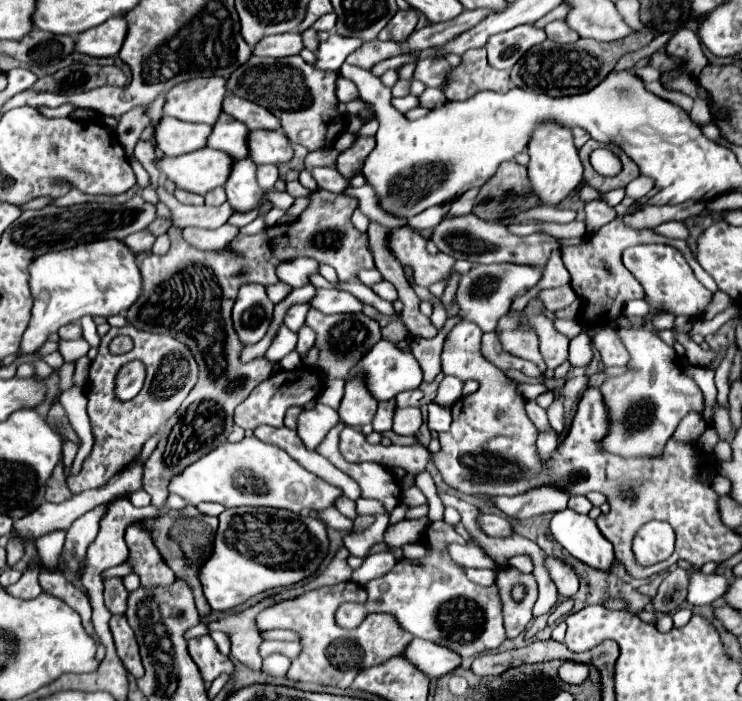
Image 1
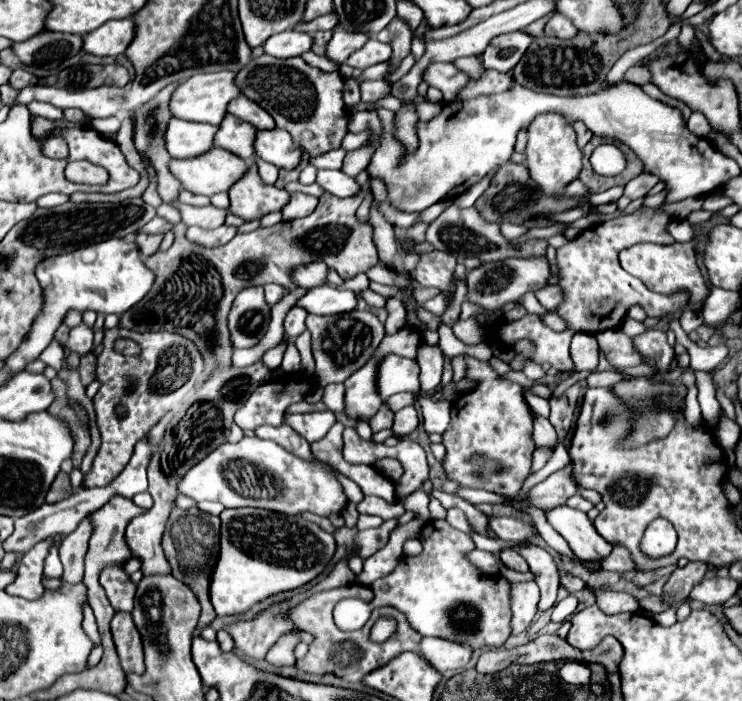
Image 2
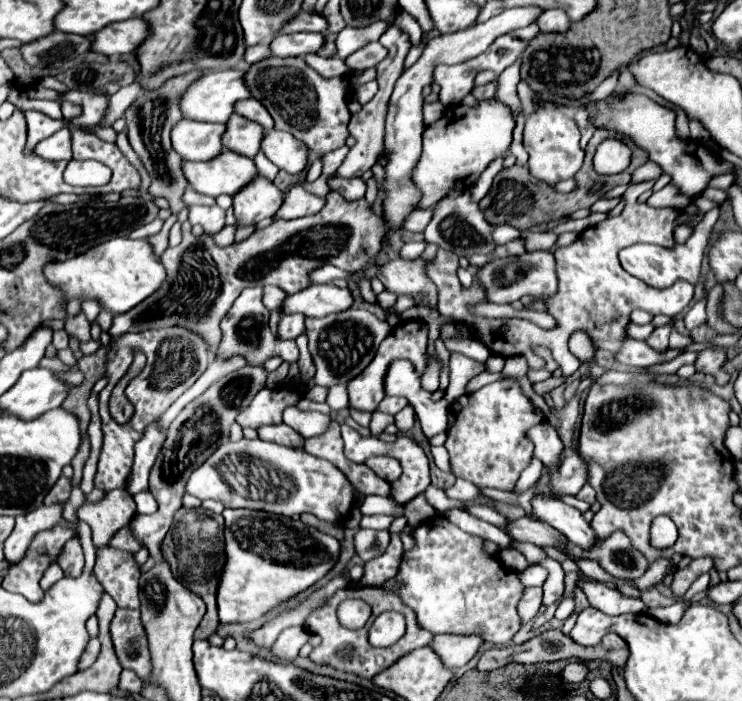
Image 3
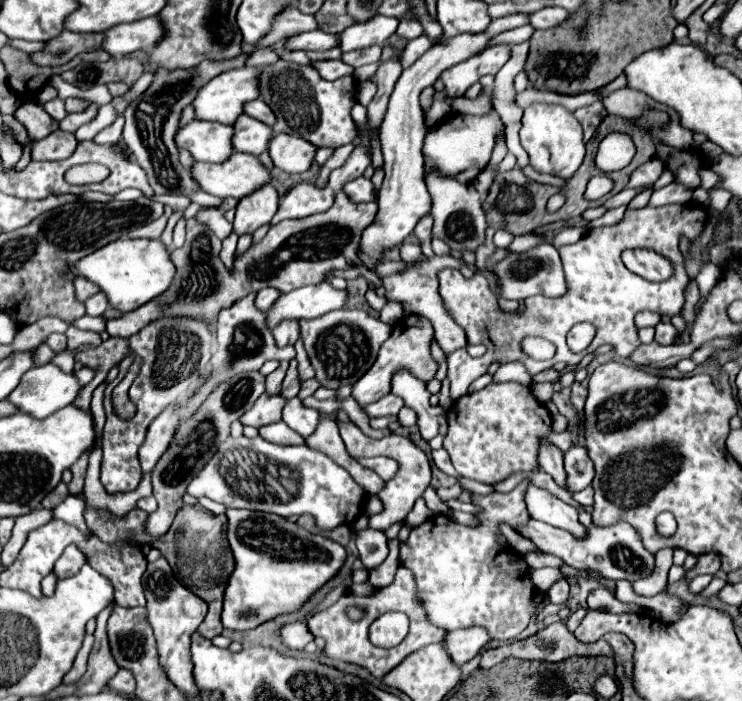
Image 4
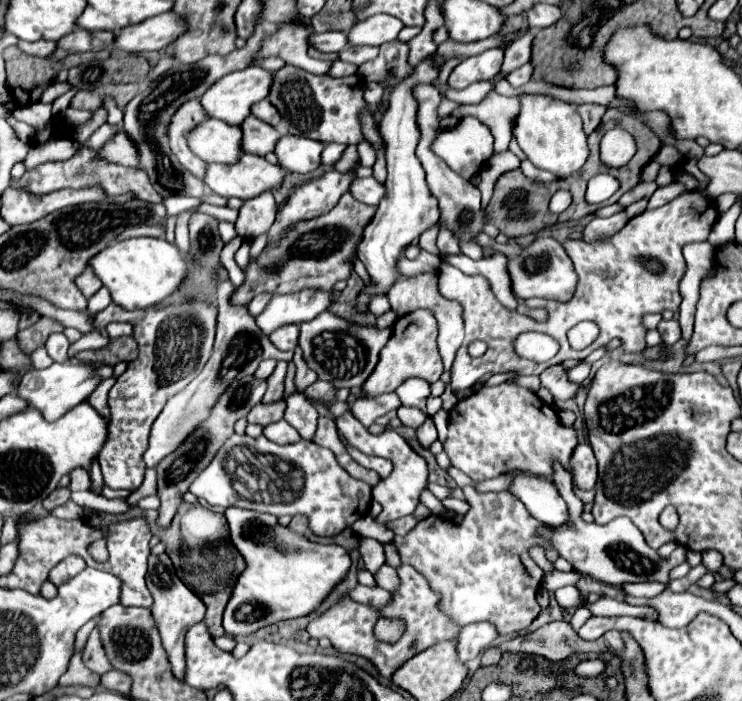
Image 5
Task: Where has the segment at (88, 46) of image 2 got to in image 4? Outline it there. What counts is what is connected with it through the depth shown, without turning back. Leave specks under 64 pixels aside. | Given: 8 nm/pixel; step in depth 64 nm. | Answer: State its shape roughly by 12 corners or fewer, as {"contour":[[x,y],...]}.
{"contour":[[158,18],[118,24],[104,32],[112,58],[148,50],[160,40]]}

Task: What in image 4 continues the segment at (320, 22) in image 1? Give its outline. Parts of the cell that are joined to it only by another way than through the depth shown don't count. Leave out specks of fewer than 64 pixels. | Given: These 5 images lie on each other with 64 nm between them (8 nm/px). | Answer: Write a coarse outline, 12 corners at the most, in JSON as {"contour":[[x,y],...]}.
{"contour":[[288,8],[278,16],[260,46],[274,46],[286,36],[316,28],[314,16]]}

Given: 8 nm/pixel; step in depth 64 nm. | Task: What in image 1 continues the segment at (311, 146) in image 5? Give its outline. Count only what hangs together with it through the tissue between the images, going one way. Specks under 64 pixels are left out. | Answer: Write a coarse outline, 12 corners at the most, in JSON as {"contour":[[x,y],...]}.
{"contour":[[280,130],[248,132],[248,158],[256,166],[292,158]]}

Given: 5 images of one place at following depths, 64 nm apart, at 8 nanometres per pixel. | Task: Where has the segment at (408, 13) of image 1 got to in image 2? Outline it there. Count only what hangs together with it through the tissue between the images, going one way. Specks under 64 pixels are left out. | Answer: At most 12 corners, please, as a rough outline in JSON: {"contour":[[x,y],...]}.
{"contour":[[402,18],[388,24],[376,38],[390,44],[394,66],[410,54],[412,30]]}

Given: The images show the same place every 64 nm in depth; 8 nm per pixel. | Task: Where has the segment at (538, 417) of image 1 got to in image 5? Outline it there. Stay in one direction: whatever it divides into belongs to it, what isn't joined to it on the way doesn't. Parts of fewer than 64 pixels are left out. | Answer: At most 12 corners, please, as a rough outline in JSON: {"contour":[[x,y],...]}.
{"contour":[[572,476],[552,480],[572,520],[538,536],[576,572],[600,582],[668,582],[684,562],[662,560],[628,518],[582,522]]}

